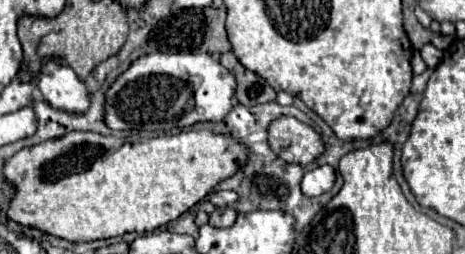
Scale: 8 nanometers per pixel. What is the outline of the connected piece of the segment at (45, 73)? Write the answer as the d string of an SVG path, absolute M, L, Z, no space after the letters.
M48 61L42 67L38 75L38 87L54 109L62 109L66 113L84 115L92 103L90 91L76 77L76 73L56 61Z

